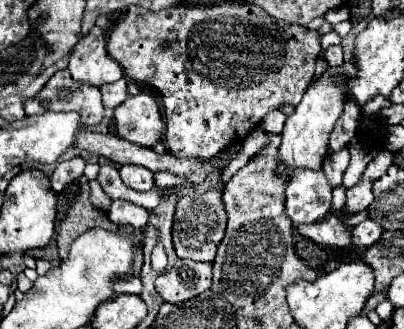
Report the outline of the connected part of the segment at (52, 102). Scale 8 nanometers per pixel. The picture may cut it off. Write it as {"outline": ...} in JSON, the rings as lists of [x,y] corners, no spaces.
{"outline":[[[58,70],[32,100],[26,100],[24,112],[28,116],[44,112],[78,112],[82,124],[94,126],[100,124],[104,106],[98,88],[74,84],[70,72]]]}

